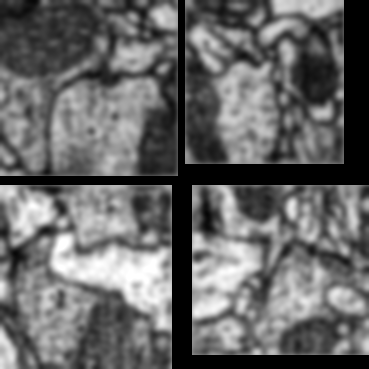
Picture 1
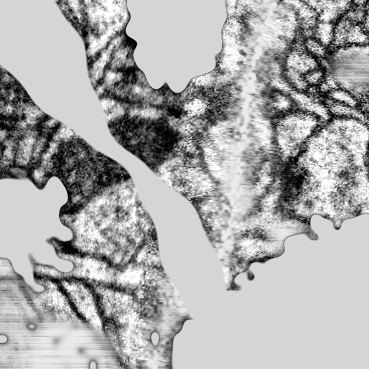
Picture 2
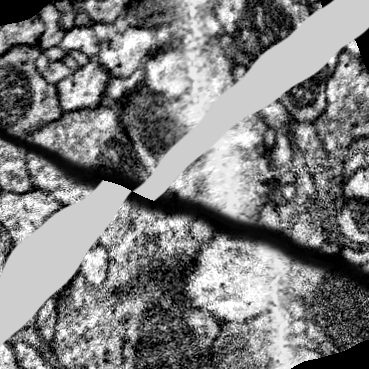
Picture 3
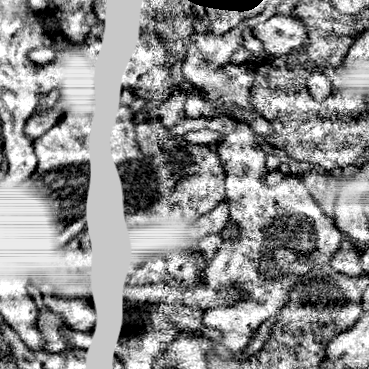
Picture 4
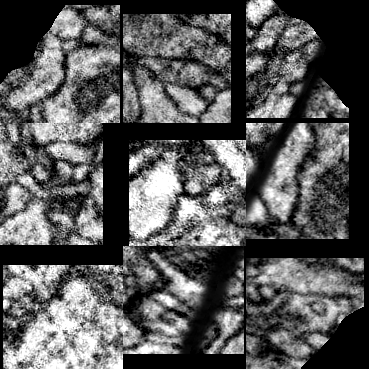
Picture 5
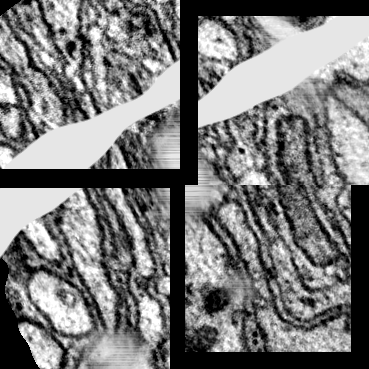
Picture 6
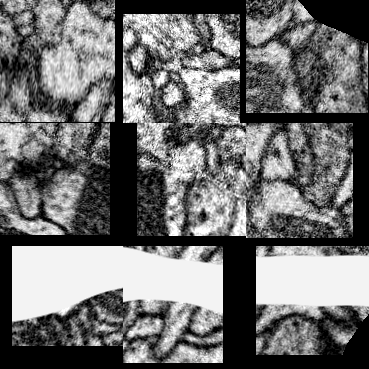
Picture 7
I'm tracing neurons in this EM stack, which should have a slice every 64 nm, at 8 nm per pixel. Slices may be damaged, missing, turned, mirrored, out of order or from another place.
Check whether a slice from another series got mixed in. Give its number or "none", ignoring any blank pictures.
6

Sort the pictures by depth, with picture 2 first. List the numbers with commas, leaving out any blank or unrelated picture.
2, 5, 7, 4, 1, 3

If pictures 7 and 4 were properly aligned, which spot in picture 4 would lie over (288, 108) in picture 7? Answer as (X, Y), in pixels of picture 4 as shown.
(276, 295)

